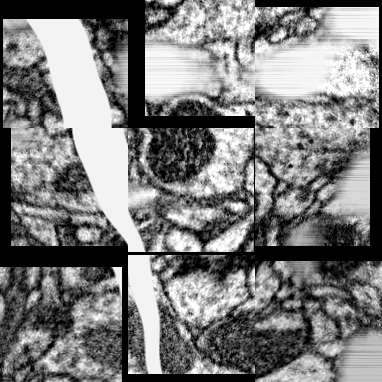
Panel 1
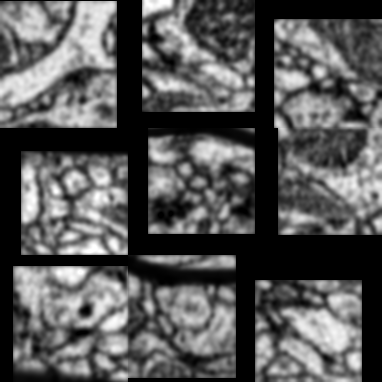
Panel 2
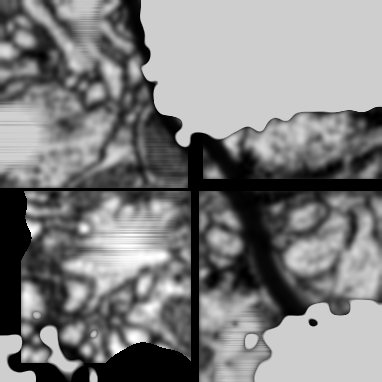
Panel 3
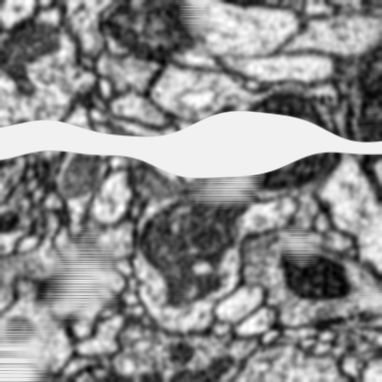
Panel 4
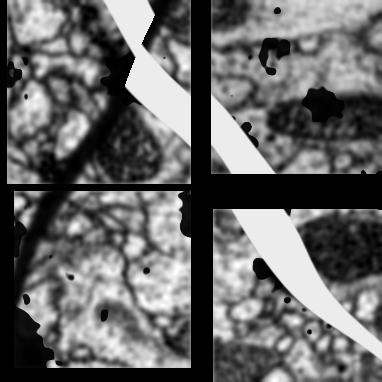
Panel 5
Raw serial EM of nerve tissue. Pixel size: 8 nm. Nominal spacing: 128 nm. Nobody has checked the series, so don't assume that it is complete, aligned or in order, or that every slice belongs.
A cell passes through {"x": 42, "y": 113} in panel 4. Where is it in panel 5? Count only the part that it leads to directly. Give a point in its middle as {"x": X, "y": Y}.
{"x": 33, "y": 110}

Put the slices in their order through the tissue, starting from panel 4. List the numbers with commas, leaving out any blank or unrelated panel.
4, 5, 1, 3, 2

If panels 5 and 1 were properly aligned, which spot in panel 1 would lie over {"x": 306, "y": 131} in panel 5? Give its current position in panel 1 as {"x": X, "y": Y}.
{"x": 292, "y": 153}

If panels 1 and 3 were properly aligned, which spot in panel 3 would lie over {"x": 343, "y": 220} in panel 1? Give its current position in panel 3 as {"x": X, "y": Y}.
{"x": 324, "y": 258}

